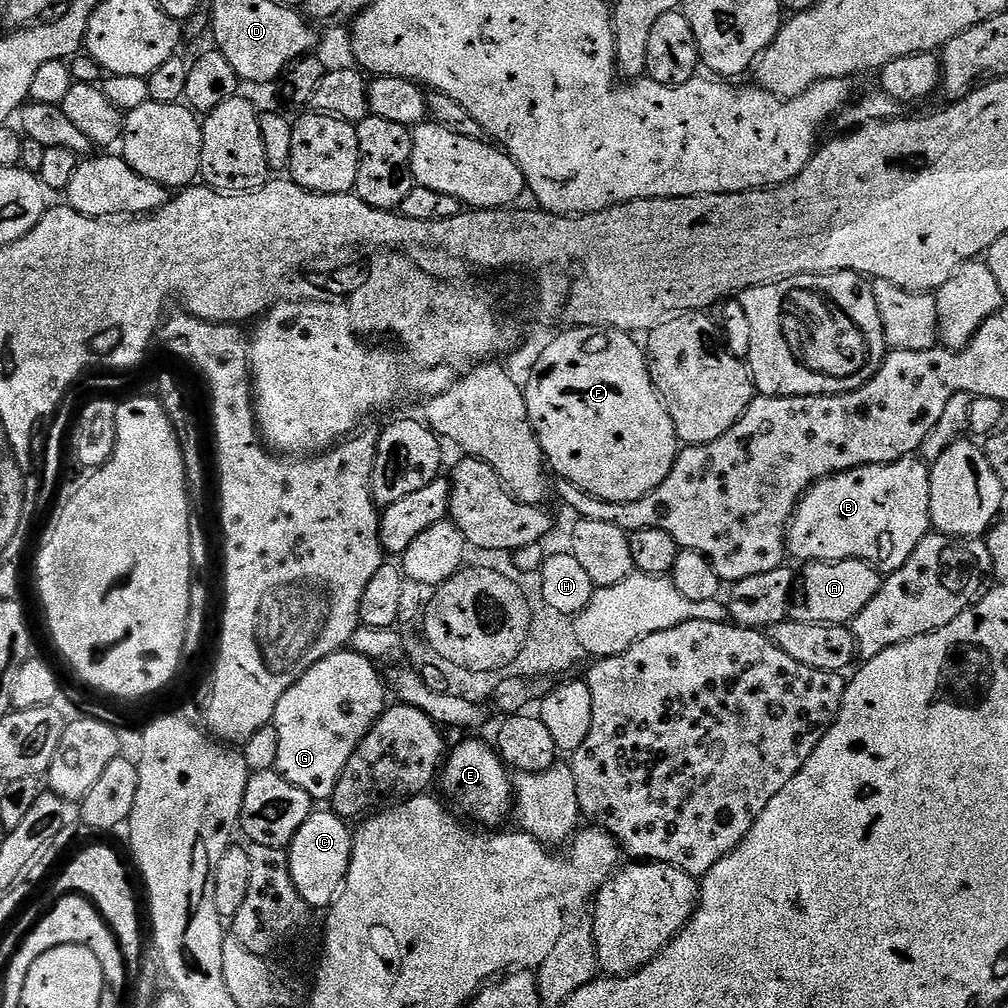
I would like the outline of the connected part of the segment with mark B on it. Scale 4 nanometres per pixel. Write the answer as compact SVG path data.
M909 458L897 464L867 464L839 472L836 476L827 476L804 493L788 525L786 548L803 562L865 560L873 568L887 574L896 572L910 558L910 554L914 554L918 542L929 535L931 523L930 468L923 459Z

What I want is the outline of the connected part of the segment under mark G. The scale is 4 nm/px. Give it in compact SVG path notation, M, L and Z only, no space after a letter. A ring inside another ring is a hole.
M335 652L310 666L278 702L274 721L278 730L275 771L298 790L306 790L313 802L331 801L350 754L385 710L386 680L376 668L373 661L357 652Z

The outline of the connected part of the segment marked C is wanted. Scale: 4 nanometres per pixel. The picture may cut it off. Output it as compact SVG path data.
M331 810L313 811L306 822L302 822L298 834L294 834L292 843L286 849L288 865L294 878L294 886L308 903L309 909L327 909L340 895L352 861L353 839L353 829Z

